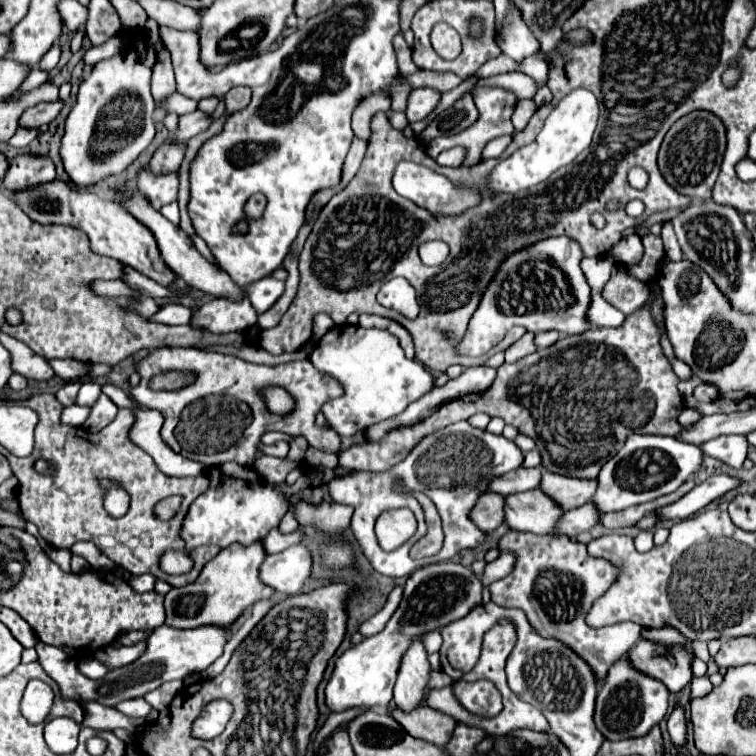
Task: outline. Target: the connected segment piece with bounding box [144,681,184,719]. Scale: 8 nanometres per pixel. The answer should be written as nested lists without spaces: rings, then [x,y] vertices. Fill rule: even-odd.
[[[170,681],[170,683],[164,683],[162,687],[158,687],[156,691],[148,693],[144,699],[150,703],[153,708],[157,709],[159,713],[162,709],[168,709],[168,719],[170,719],[170,703],[174,699],[174,695],[176,695],[182,687],[184,687],[184,683],[180,683],[180,681]],[[154,697],[156,697],[156,701],[154,701]]]

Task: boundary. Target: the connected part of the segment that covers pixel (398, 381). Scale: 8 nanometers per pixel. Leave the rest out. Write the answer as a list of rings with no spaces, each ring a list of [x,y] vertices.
[[[336,325],[314,347],[310,361],[316,369],[336,375],[344,387],[344,395],[326,401],[322,413],[326,423],[342,437],[352,437],[370,425],[402,413],[412,401],[432,389],[434,377],[418,361],[406,359],[398,339],[384,329],[362,329],[360,325]]]

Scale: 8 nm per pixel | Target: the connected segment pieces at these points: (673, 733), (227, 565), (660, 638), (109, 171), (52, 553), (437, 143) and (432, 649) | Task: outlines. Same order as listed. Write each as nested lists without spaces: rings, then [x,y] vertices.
[[[676,707],[672,711],[672,715],[668,717],[668,733],[670,733],[670,741],[674,747],[682,749],[686,745],[688,739],[688,731],[686,731],[686,719],[684,719],[684,709]]]
[[[260,541],[242,547],[232,545],[222,549],[210,563],[204,565],[200,577],[180,589],[170,589],[166,593],[164,605],[166,605],[166,623],[174,629],[196,629],[204,625],[216,625],[222,629],[230,629],[238,617],[252,607],[254,603],[268,599],[274,589],[264,585],[258,577],[258,567],[262,565],[266,553]]]
[[[672,627],[664,629],[642,629],[642,639],[646,641],[656,641],[658,645],[686,645],[688,639],[678,635]]]
[[[122,51],[120,55],[114,55],[110,59],[96,63],[92,73],[82,81],[78,91],[78,101],[66,119],[66,135],[60,147],[64,171],[68,173],[70,181],[76,187],[86,189],[110,175],[122,173],[152,143],[152,135],[156,131],[152,121],[154,101],[150,93],[150,77],[152,77],[152,71],[138,61],[136,51]]]
[[[38,537],[38,543],[40,543],[40,547],[46,551],[46,555],[56,563],[56,565],[60,565],[60,569],[62,571],[70,571],[70,557],[72,557],[72,553],[68,551],[68,549],[54,549],[50,543],[46,543],[42,537]]]
[[[484,87],[484,89],[476,89],[474,91],[474,103],[478,107],[478,121],[474,125],[470,125],[468,129],[464,129],[462,133],[458,135],[452,135],[452,137],[436,137],[432,139],[428,145],[426,145],[426,151],[442,151],[442,149],[450,149],[450,147],[456,147],[456,145],[462,145],[468,149],[468,155],[466,155],[466,165],[476,165],[480,161],[480,153],[484,149],[484,145],[500,135],[508,135],[508,133],[514,133],[512,129],[512,113],[514,113],[514,107],[516,107],[516,97],[504,89],[498,89],[498,87]]]
[[[436,631],[436,633],[424,633],[424,637],[420,637],[420,639],[422,639],[422,643],[424,643],[428,653],[436,653],[440,649],[440,645],[442,645],[440,631]]]

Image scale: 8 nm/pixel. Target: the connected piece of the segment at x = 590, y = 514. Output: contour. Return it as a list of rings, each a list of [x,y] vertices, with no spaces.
[[[586,503],[582,507],[576,507],[572,511],[566,511],[564,517],[560,517],[560,525],[556,525],[558,537],[576,537],[582,531],[588,531],[590,527],[598,525],[600,513],[594,509],[594,505]]]

